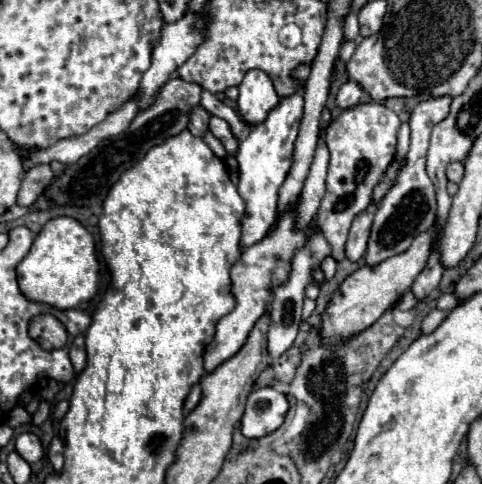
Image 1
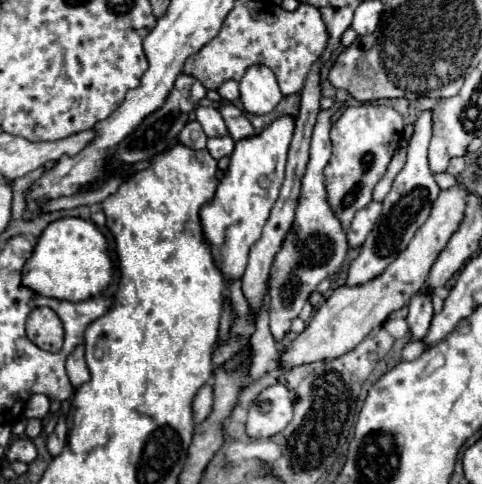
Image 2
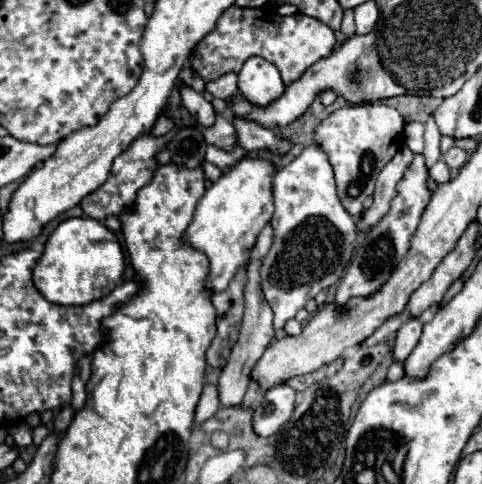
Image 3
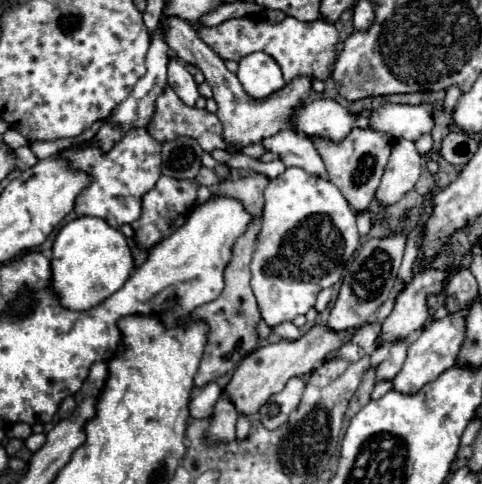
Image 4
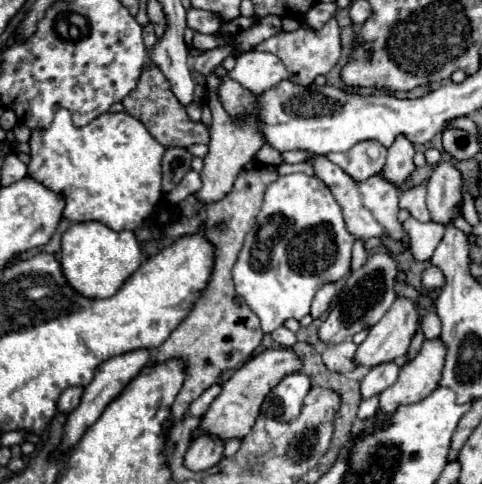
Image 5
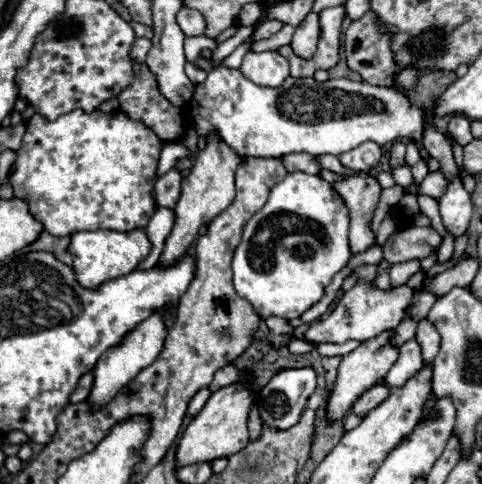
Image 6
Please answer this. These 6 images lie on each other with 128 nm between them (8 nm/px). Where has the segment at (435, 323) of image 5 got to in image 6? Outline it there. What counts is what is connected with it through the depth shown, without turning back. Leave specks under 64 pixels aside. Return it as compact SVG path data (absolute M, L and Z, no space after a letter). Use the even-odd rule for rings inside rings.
M422 318L418 322L418 328L416 328L416 342L420 344L422 348L422 358L424 358L424 364L430 366L440 350L440 334L436 332L436 328L426 320Z

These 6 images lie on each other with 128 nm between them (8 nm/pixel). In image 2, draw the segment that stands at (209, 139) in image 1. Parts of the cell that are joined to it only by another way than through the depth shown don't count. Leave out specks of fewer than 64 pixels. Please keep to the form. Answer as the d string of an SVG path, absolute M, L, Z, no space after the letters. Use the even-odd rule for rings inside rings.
M230 136L222 138L210 138L208 140L208 152L214 160L220 160L224 156L230 156L234 152L234 140Z

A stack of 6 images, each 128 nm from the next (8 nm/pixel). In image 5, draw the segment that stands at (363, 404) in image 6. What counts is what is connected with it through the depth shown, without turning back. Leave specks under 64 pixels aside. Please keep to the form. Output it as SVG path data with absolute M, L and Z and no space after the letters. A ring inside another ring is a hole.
M388 362L388 364L380 364L376 368L372 368L364 380L360 382L360 394L362 400L368 400L372 396L378 396L382 390L386 390L388 386L392 386L398 378L398 366L396 362Z

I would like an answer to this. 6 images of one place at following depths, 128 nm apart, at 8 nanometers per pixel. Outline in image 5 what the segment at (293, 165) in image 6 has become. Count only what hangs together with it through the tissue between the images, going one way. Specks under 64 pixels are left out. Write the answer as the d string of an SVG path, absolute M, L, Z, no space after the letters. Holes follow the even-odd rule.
M264 144L264 146L260 148L260 152L256 154L256 158L258 158L260 162L264 162L264 164L272 164L272 166L280 166L280 164L284 164L282 154L276 152L276 150L274 150L272 146L268 146L268 144Z

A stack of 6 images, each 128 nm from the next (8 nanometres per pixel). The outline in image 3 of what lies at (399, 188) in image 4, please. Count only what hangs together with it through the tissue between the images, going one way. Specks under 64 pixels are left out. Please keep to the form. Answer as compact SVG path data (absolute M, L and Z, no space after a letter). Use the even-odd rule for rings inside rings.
M400 148L396 152L396 156L382 168L378 180L376 180L376 190L374 190L374 204L368 212L362 214L362 218L358 220L358 230L366 230L372 228L380 222L380 218L390 210L390 202L394 200L396 186L402 180L404 172L408 170L408 166L414 160L414 152L410 148Z

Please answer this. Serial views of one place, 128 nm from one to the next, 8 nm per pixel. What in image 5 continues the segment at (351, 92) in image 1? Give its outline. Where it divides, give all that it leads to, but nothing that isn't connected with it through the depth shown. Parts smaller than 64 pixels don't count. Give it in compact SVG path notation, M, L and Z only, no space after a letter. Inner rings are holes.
M280 176L266 188L262 210L232 268L236 292L270 334L288 318L304 318L318 288L346 276L352 246L354 238L344 228L340 206L320 178Z

